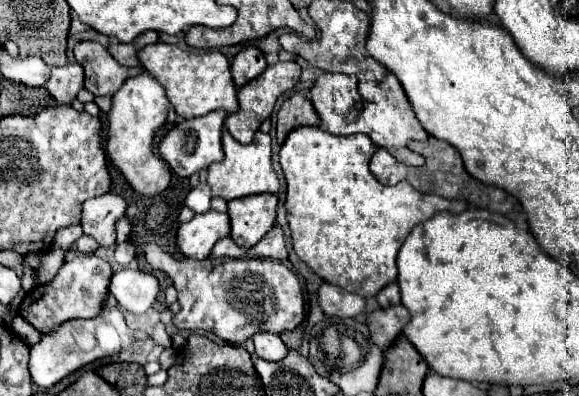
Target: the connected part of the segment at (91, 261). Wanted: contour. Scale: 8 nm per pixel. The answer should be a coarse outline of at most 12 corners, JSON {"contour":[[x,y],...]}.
{"contour":[[69,256],[19,306],[41,334],[103,308],[111,266]]}

